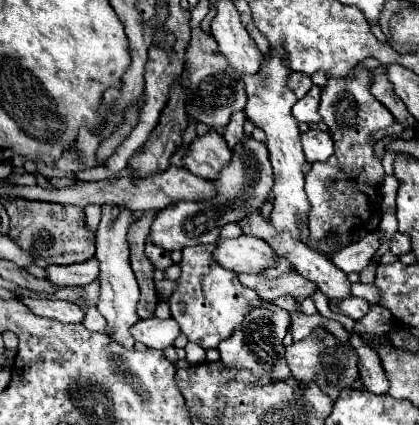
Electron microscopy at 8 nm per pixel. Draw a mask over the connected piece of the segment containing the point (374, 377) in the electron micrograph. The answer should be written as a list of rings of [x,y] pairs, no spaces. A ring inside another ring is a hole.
[[[351,334],[349,344],[353,346],[353,350],[357,350],[357,356],[361,358],[361,378],[365,382],[365,388],[373,394],[388,392],[390,383],[381,368],[377,354],[371,354],[371,348],[365,346],[365,342],[357,334]]]

